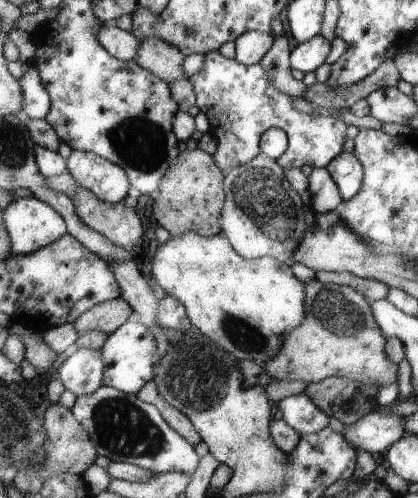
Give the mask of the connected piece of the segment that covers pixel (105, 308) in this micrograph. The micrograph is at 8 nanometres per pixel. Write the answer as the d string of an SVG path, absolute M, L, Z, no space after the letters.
M123 299L106 301L85 312L73 325L78 337L88 331L100 331L110 336L118 327L134 319L130 305Z

